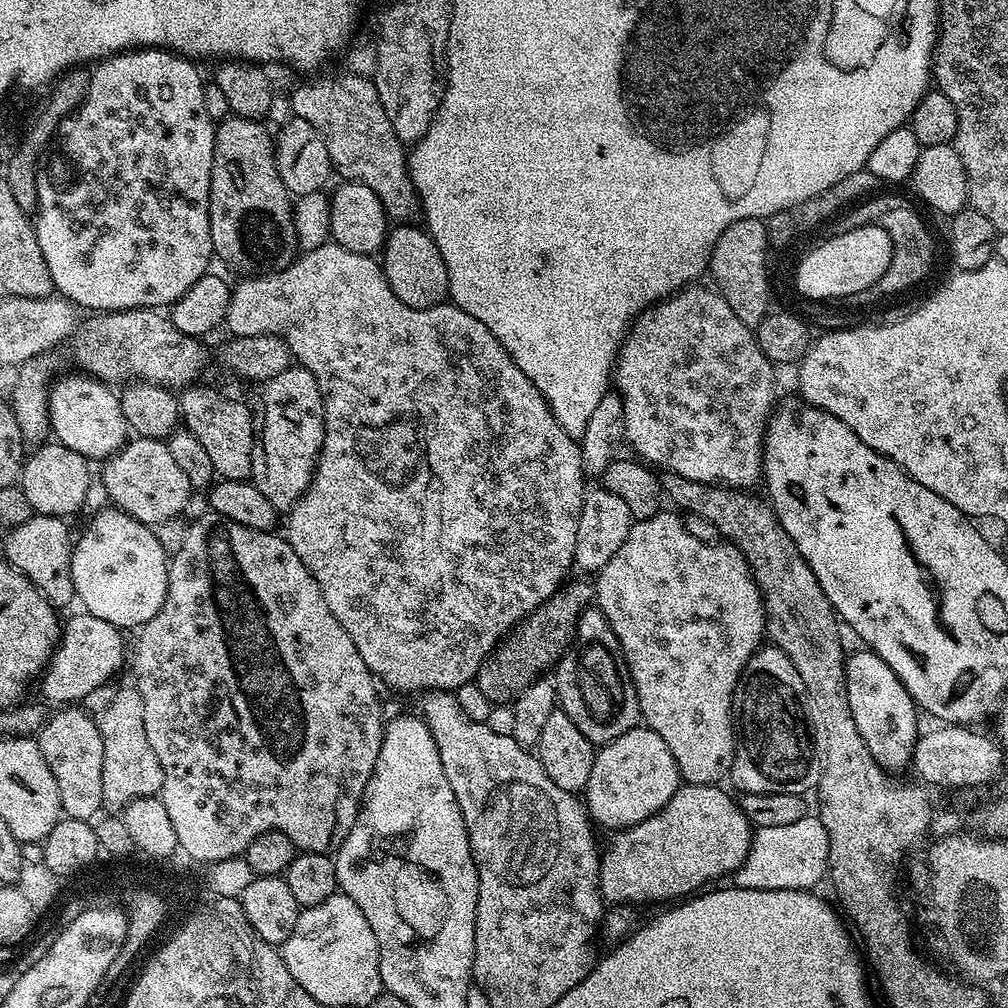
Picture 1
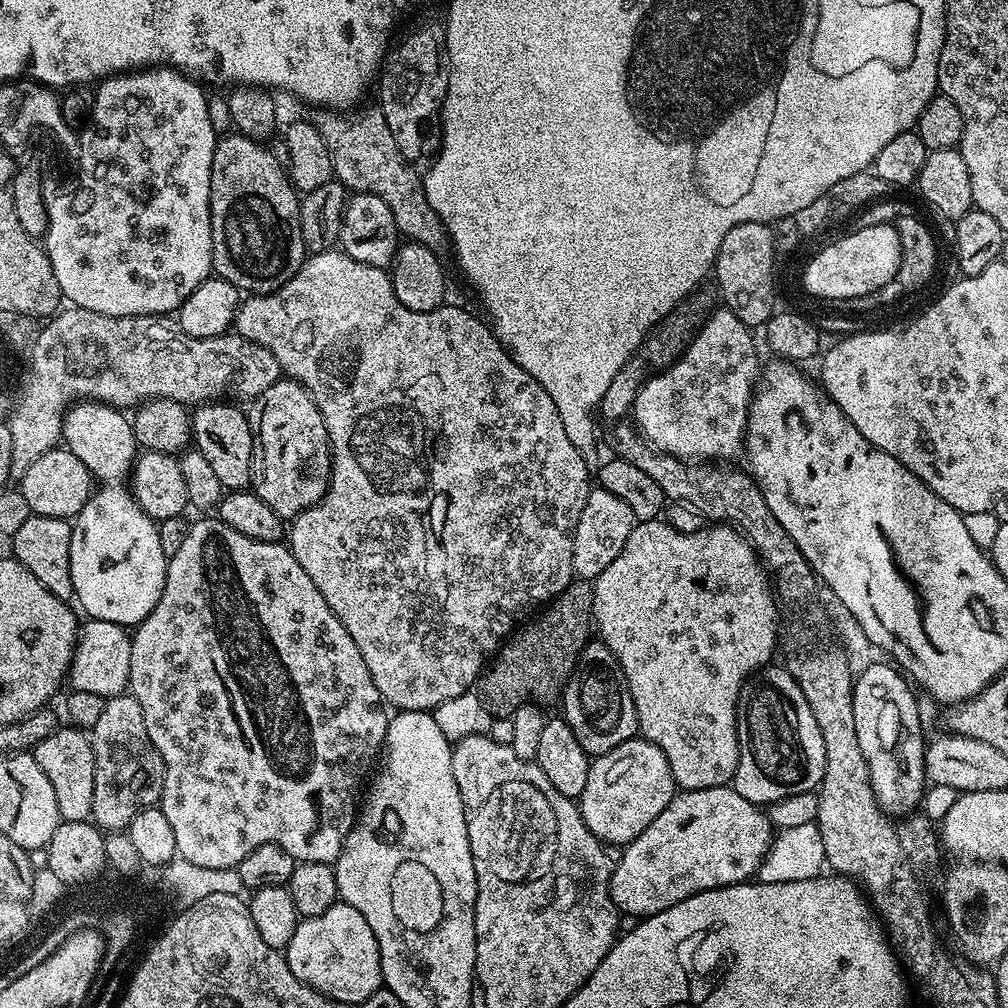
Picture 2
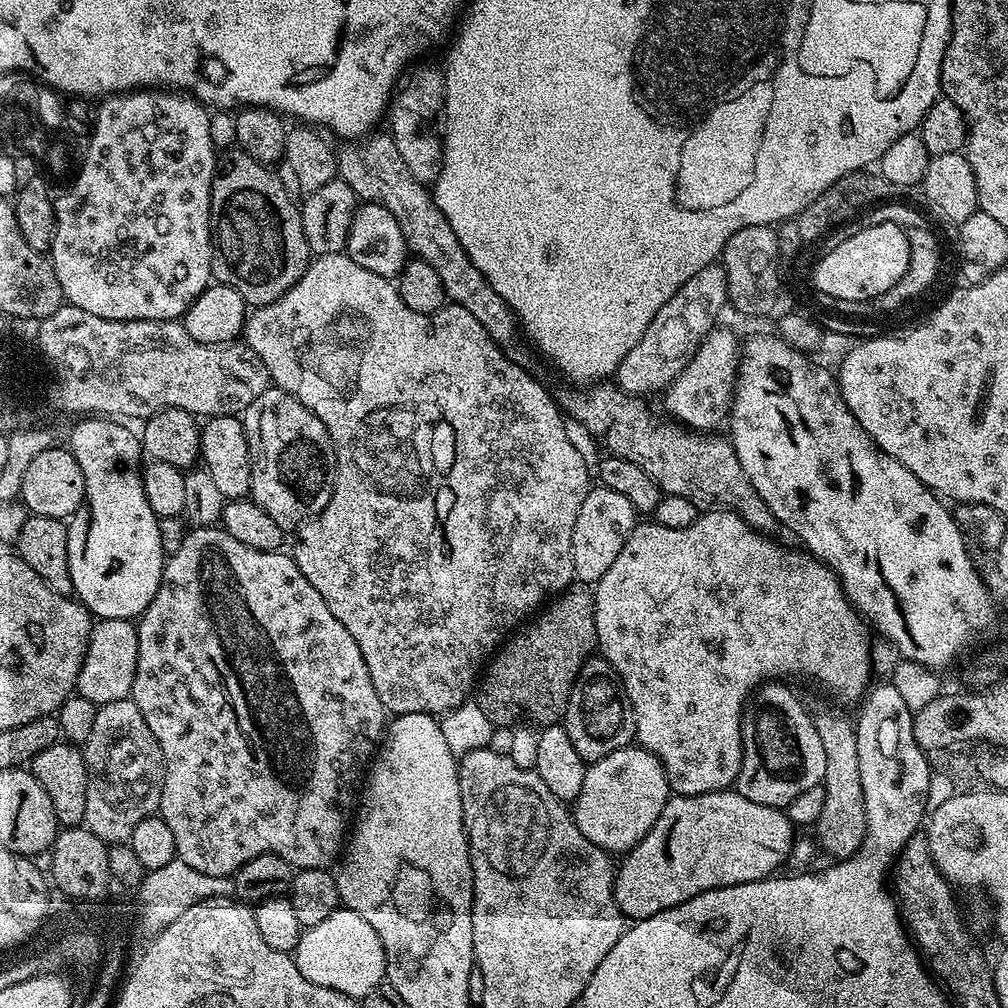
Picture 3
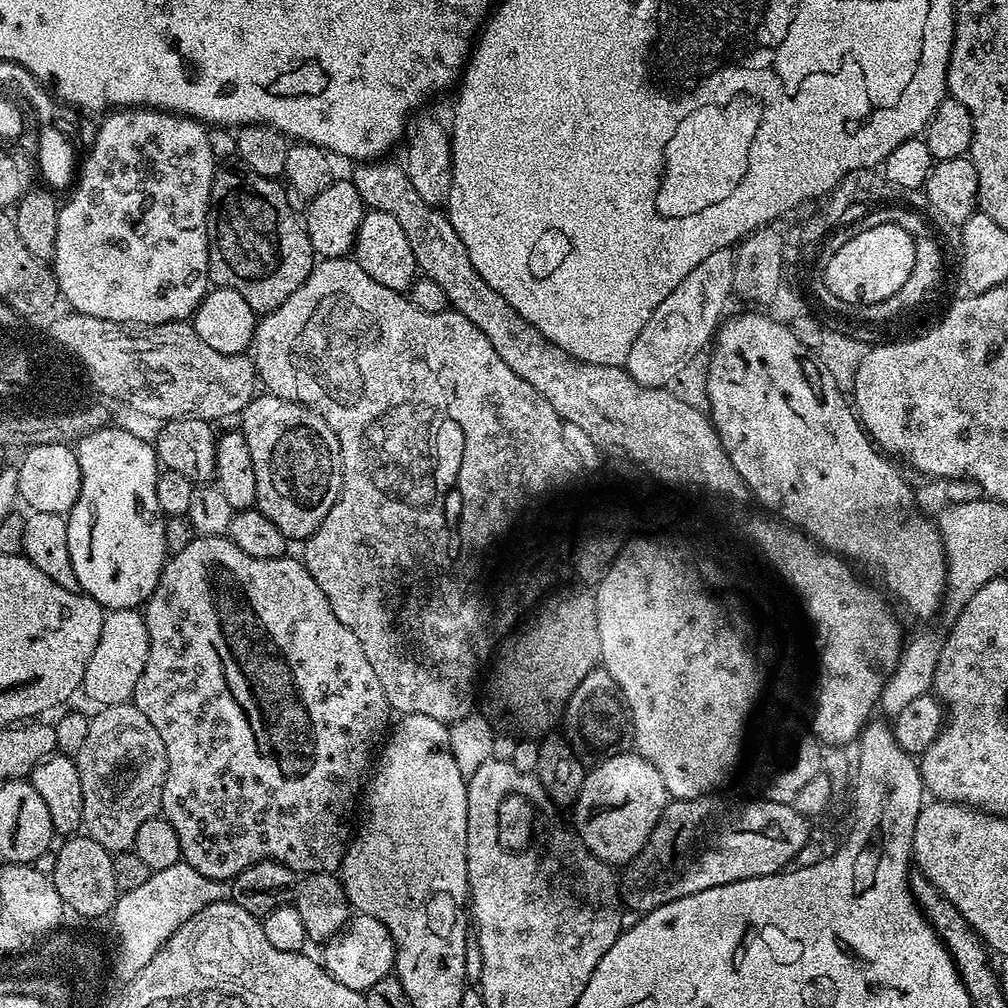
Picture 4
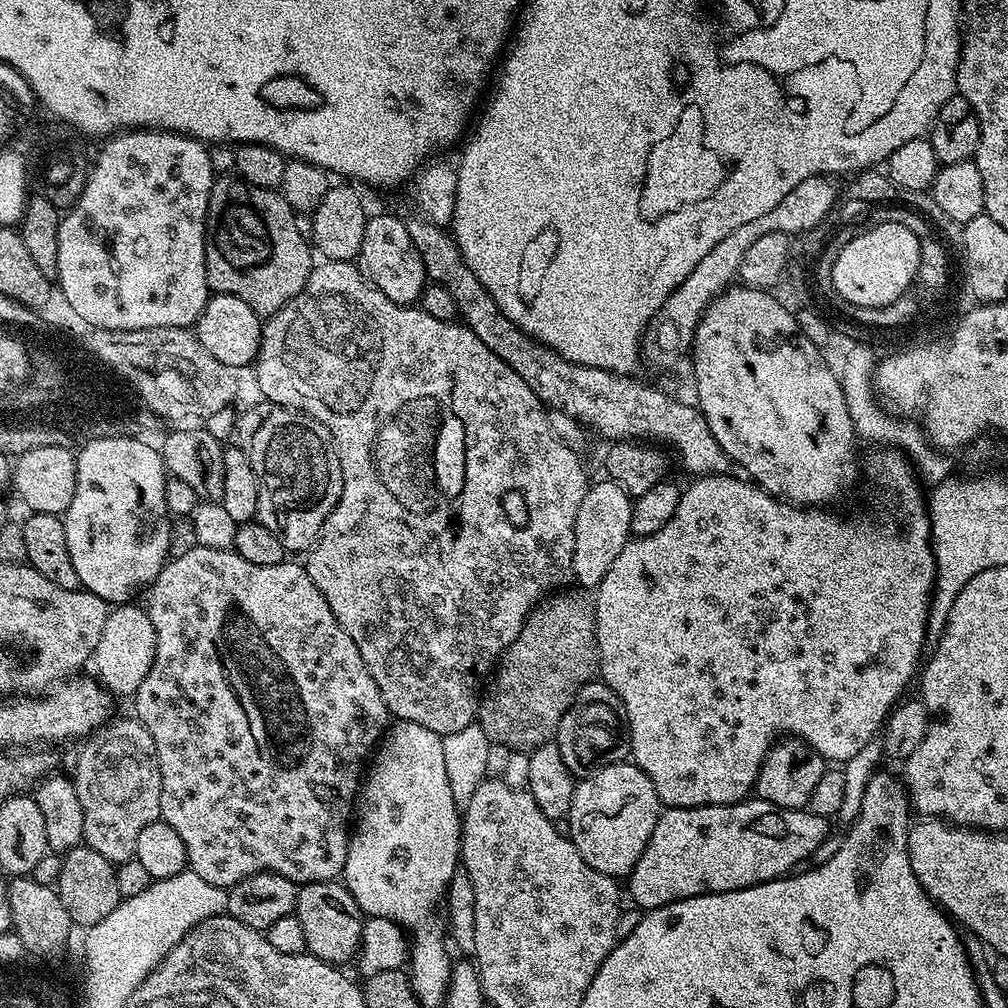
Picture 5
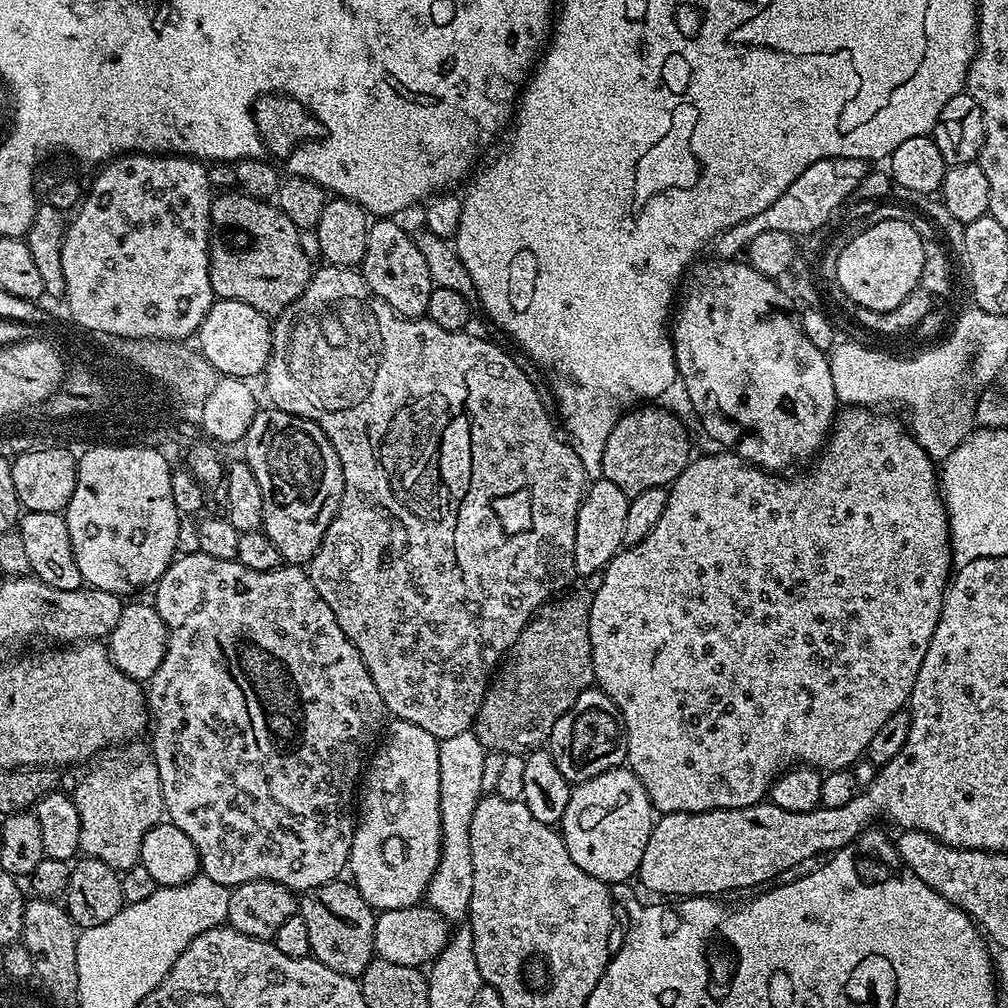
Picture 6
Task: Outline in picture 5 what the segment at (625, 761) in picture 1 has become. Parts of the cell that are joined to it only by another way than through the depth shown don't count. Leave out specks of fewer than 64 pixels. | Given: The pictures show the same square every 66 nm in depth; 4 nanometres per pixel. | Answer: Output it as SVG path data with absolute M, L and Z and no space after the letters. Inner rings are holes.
M636 763L611 764L592 776L583 777L577 783L566 817L566 832L578 854L582 854L582 858L586 858L586 862L590 862L594 870L613 878L624 878L636 865L638 858L642 858L642 850L646 850L646 842L650 842L650 834L658 822L661 811L662 805L654 790L654 782L646 778L646 774Z

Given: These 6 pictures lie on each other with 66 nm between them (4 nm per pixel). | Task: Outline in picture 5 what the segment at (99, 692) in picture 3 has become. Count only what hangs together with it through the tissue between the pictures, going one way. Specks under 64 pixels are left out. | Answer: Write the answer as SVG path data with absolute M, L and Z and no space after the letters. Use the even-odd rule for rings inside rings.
M136 602L115 605L109 611L106 630L98 638L98 646L92 652L91 667L96 667L95 679L99 680L113 697L131 697L138 690L142 678L150 674L150 666L156 653L156 630L147 611Z

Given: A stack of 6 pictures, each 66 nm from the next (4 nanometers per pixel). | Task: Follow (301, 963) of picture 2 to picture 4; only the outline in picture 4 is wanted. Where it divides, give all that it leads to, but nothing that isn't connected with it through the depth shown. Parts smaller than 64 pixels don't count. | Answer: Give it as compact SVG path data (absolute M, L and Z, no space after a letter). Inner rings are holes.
M353 915L340 932L323 945L322 965L342 986L350 986L355 992L367 992L374 982L386 978L396 967L396 947L378 918Z

